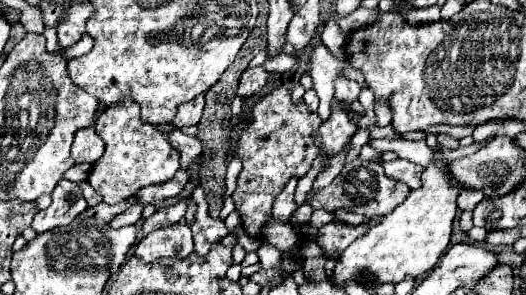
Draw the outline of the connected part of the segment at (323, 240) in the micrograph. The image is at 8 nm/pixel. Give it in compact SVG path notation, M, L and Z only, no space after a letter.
M375 216L370 222L357 226L332 221L318 230L316 242L331 258L337 259L356 238L365 235L381 218Z

